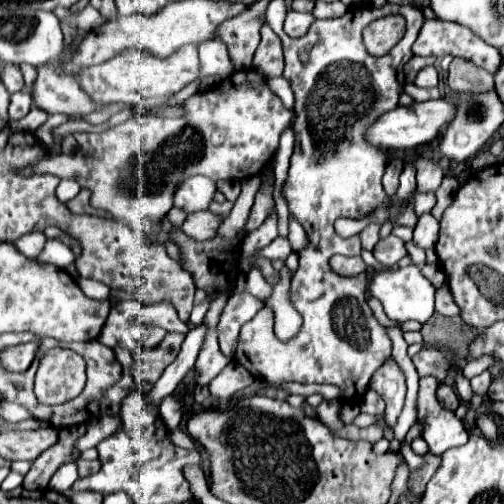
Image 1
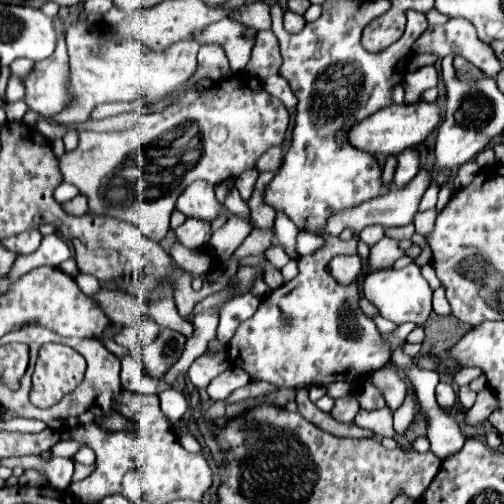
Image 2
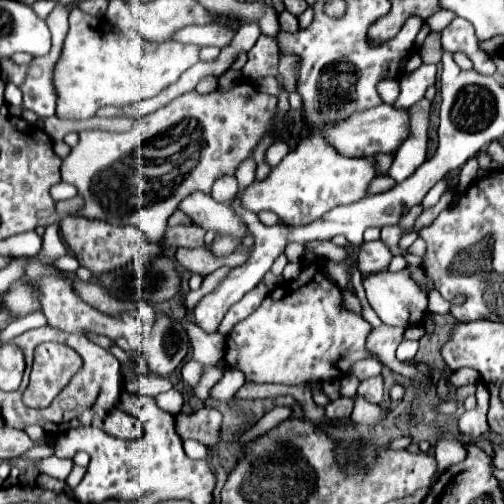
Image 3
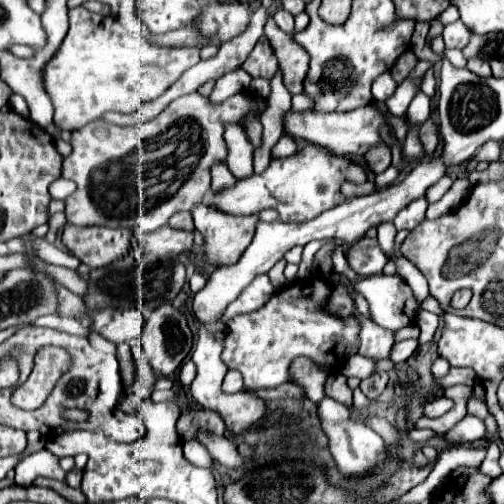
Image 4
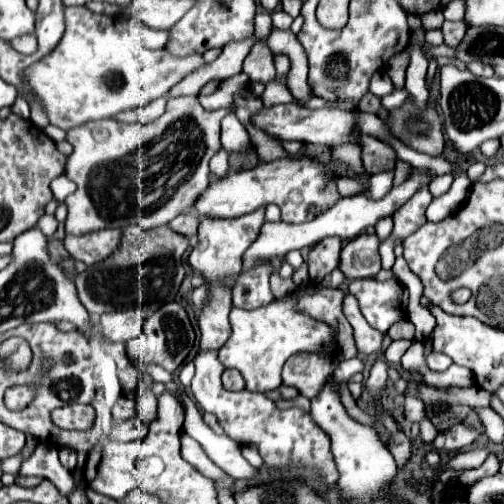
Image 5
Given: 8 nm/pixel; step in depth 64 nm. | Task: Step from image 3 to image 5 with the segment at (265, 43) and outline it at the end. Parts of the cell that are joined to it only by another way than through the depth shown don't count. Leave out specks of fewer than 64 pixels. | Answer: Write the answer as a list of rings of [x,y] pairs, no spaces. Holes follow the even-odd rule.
[[[256,42],[250,50],[250,54],[244,58],[242,72],[250,78],[250,84],[260,82],[260,84],[270,84],[276,80],[276,70],[272,62],[272,52],[266,46],[266,42]]]

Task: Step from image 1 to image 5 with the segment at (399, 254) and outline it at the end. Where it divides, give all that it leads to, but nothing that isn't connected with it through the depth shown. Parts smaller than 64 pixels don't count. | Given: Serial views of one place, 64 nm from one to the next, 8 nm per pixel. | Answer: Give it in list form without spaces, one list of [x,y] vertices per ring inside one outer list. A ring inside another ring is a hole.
[[[360,234],[354,240],[348,240],[340,254],[338,268],[348,280],[374,278],[380,272],[380,254],[378,254],[378,236]]]

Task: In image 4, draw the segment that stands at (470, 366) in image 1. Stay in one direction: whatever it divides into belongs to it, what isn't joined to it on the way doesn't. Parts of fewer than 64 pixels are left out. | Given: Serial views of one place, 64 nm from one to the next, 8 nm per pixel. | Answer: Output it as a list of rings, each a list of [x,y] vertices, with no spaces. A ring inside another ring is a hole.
[[[450,368],[450,372],[444,378],[434,378],[434,382],[440,388],[448,388],[448,386],[454,386],[454,384],[474,386],[476,384],[476,372],[472,372],[470,368]]]

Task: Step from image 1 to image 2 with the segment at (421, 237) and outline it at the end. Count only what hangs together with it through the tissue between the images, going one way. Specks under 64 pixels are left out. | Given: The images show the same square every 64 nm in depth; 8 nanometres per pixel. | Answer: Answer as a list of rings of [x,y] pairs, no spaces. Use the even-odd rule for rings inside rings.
[[[434,208],[434,210],[426,210],[426,212],[418,212],[418,214],[414,216],[416,232],[422,234],[422,236],[426,236],[426,234],[434,228],[434,220],[436,220],[436,216],[438,216],[436,208]]]

